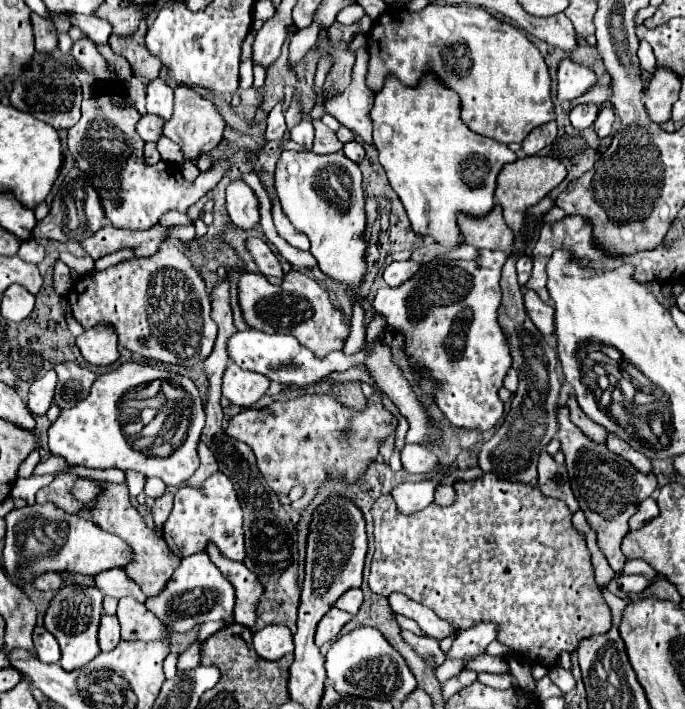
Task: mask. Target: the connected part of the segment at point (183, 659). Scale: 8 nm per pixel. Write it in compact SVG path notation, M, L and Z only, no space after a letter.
M201 642L193 644L191 648L187 648L187 650L179 656L177 668L179 668L179 670L191 670L191 668L199 666L199 662L201 662Z

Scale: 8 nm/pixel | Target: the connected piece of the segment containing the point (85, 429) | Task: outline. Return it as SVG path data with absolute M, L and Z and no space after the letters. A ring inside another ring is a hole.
M134 361L125 362L125 364L117 366L115 370L101 374L93 384L91 394L85 400L81 400L77 406L73 406L69 410L61 410L57 422L51 424L51 428L49 428L51 454L61 456L71 466L137 470L145 476L157 476L169 486L179 486L179 484L187 482L193 476L193 472L199 468L197 446L199 446L201 432L195 428L201 428L205 424L203 402L201 402L197 386L191 380L185 380L185 392L189 392L189 400L193 400L193 420L189 420L189 428L185 428L185 440L181 440L181 444L177 444L177 448L173 448L173 452L169 452L169 456L157 456L157 452L153 452L153 444L139 440L135 436L123 434L123 424L121 424L121 414L125 412L123 396L129 390L142 384L148 384L157 379L165 380L165 374L167 371Z

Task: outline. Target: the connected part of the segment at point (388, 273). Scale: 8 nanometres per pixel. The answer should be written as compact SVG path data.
M405 260L405 262L391 262L385 272L383 272L383 280L389 286L399 286L405 280L409 280L415 272L419 270L419 264L413 260Z

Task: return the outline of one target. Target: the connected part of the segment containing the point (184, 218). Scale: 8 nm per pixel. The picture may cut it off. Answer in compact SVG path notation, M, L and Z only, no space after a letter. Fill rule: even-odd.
M176 210L165 213L159 220L159 223L165 227L194 224L194 220L190 219L186 214L177 212Z

